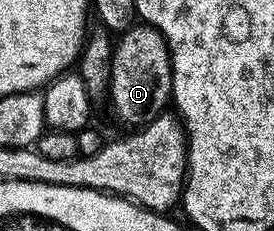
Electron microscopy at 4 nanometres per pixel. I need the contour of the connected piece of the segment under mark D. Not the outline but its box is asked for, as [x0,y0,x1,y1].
[108,23,172,126]

